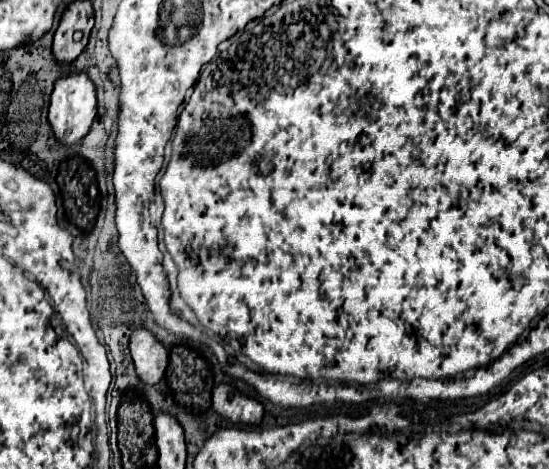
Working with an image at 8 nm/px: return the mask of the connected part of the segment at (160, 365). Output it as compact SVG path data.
M137 330L131 336L131 356L135 372L145 386L155 386L163 380L169 364L169 352L155 336L151 336L151 332Z

